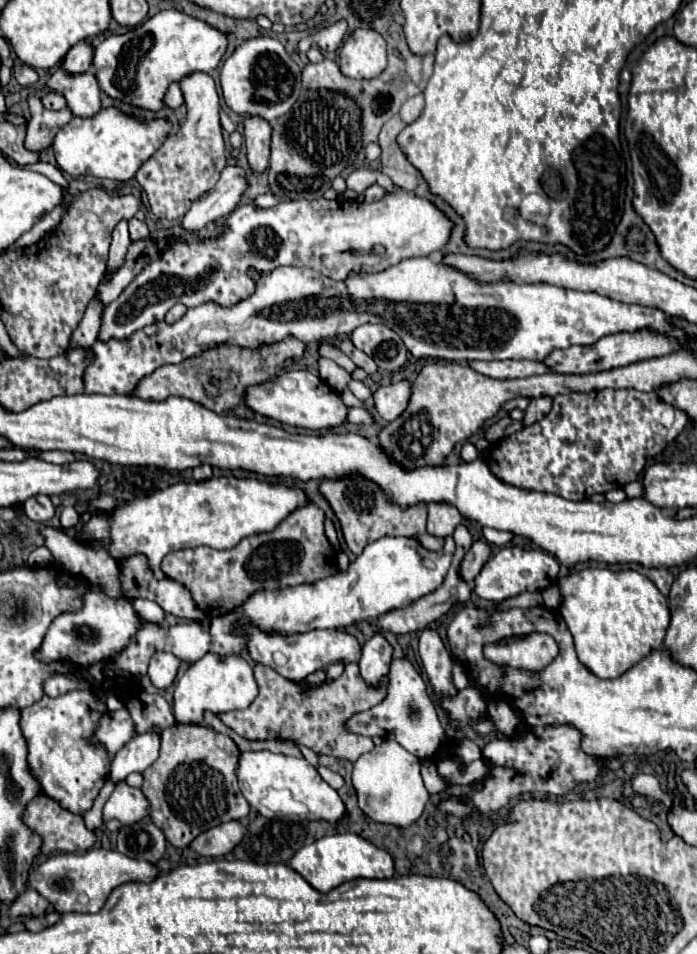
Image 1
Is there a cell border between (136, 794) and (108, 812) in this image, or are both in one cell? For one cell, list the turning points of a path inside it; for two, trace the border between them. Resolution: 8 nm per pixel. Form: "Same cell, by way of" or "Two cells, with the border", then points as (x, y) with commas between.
Same cell, by way of (139, 799), (131, 804)

